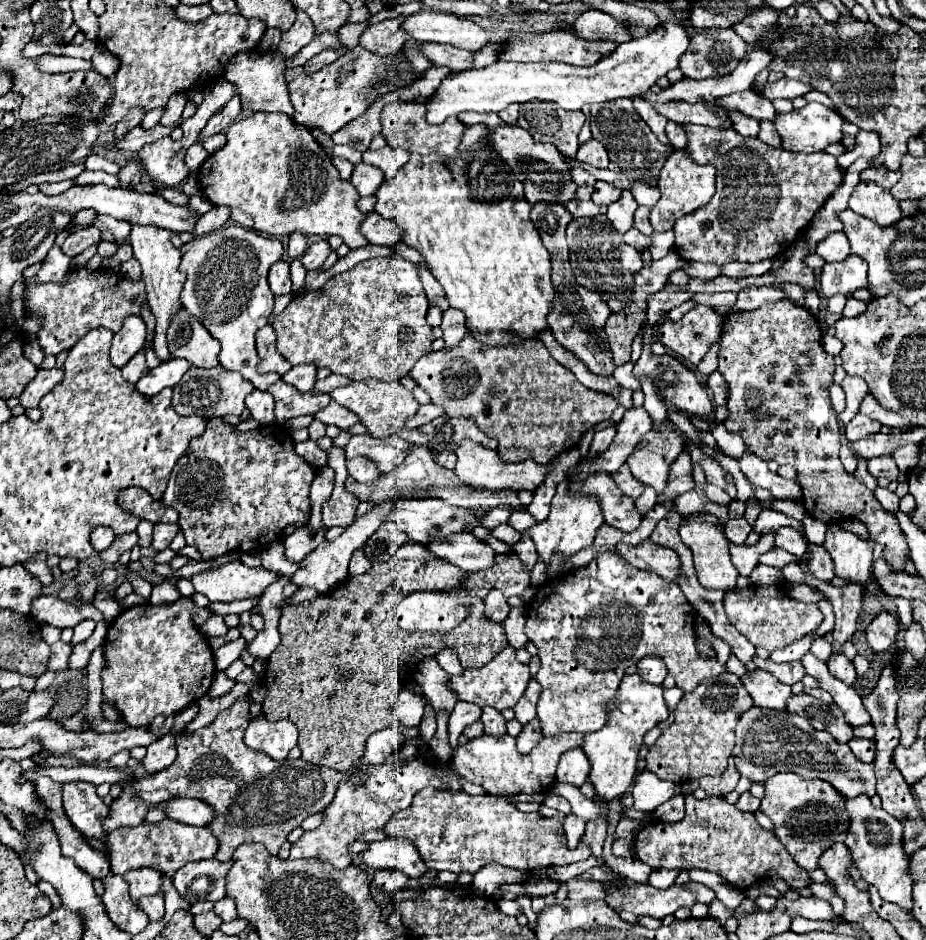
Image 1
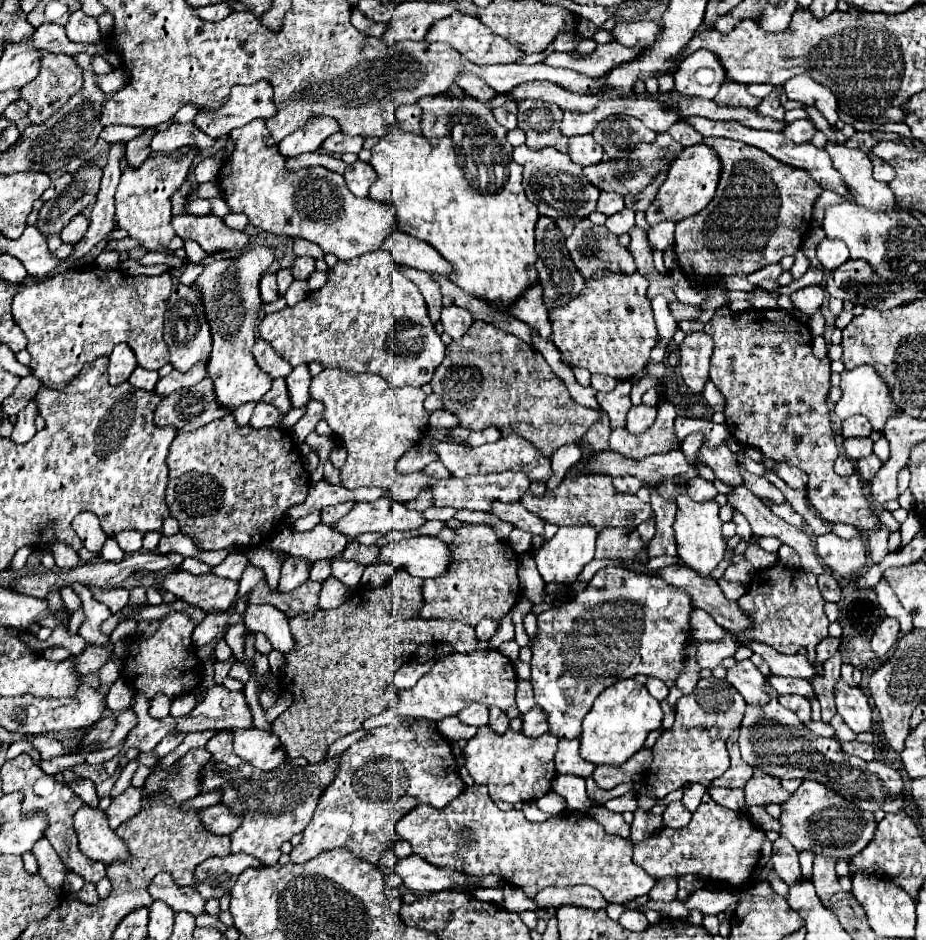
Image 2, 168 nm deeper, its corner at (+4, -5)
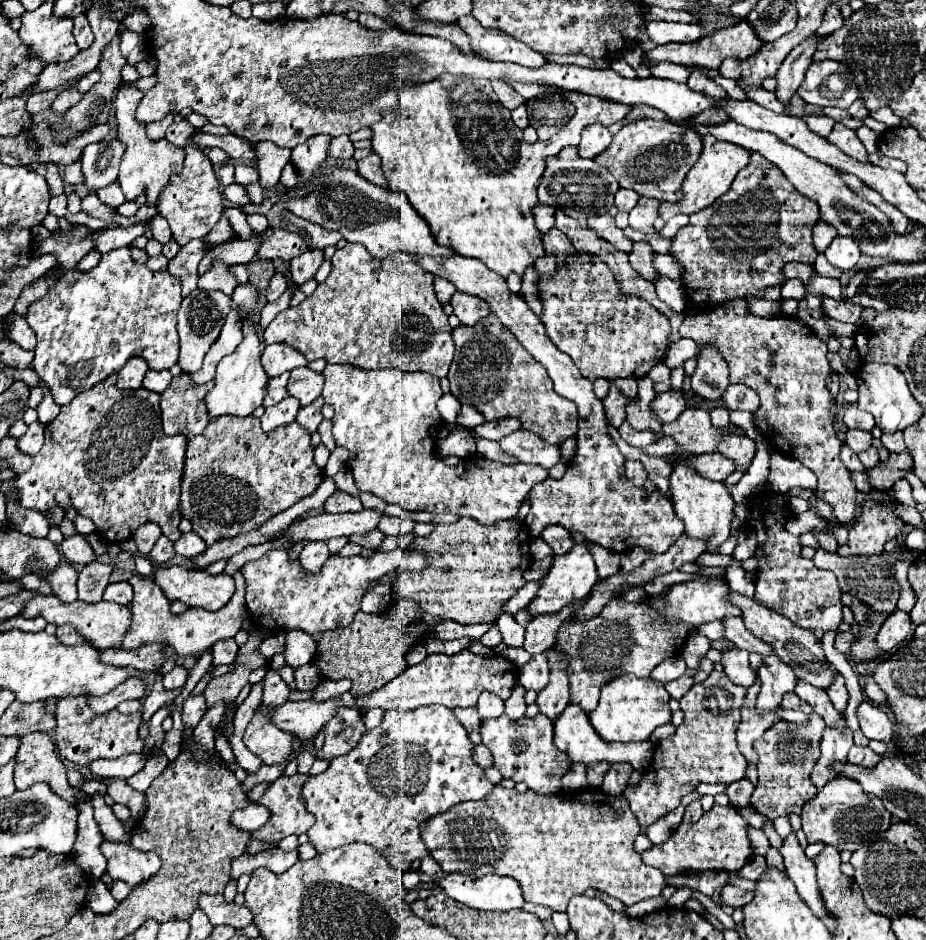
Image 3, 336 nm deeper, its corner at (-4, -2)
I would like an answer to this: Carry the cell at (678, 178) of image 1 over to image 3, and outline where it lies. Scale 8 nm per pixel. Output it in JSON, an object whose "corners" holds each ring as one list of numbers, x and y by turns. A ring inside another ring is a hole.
{"corners":[[704,136,700,158,690,168,688,176,682,182,682,200,662,202,660,204,660,218,670,220,676,214,694,214,694,212,710,206,716,198,720,198,722,194,726,194,730,190,732,180,748,162,750,162,750,154,746,150,742,150,742,146,734,146,732,142,716,140,714,136]]}

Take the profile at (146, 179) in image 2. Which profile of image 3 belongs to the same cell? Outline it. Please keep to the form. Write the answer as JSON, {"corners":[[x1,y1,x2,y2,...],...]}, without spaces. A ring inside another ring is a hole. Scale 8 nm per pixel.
{"corners":[[122,86,114,98,114,116,116,116,118,140,126,146,126,152,124,152,122,162,120,162,118,182,120,182,120,188,122,188,128,202,136,200,138,196,144,196,148,206,158,206,158,198,162,196,162,192,170,184,170,176,182,172,186,152,184,152,184,148,170,144,168,140,150,142,150,138,146,138,144,124,134,118,134,110,136,110,140,98,142,98,142,92,132,88,132,86]]}

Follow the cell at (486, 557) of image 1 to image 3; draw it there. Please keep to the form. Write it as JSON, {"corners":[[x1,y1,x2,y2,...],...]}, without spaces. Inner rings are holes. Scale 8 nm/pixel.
{"corners":[[396,548,394,552,374,552,370,558,330,556,320,574,306,574,298,562,290,562,286,550,270,550,260,560,242,566,246,578,246,608,250,620,262,630,290,630,300,628,310,636,318,636,322,630,334,630,348,626,354,614,360,610,362,590,368,582,392,570,426,570,430,558,420,550]]}

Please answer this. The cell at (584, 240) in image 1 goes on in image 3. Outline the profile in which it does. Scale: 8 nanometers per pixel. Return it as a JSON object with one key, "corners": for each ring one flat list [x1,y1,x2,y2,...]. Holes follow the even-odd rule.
{"corners":[[604,214,604,216,592,216,588,220,588,226,592,230,598,232,600,238,608,240,616,250,622,250,622,252,630,252,632,250,632,242,624,236,624,232,614,224,614,218,610,214]]}

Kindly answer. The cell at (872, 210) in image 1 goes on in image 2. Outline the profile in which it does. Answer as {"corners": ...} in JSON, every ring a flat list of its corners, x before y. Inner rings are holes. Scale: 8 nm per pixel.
{"corners":[[828,141,824,149,832,157,834,167,842,173,850,189,850,201,876,211,886,211,894,207,892,189,872,177,872,161,864,151,850,149,834,141]]}

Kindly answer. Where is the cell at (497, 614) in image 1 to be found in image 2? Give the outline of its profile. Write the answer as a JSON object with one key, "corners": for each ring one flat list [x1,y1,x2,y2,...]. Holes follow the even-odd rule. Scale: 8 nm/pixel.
{"corners":[[490,617,482,619,482,621,476,625,476,635,478,635,480,641,488,641,494,633,496,633,496,623,494,623,494,619,490,619]]}

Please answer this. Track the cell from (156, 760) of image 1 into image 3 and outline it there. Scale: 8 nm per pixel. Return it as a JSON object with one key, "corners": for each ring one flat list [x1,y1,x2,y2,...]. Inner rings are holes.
{"corners":[[202,694,190,696,190,698,184,702,184,706,182,706,182,722,184,722,184,726,192,730,192,728,200,722,200,718,204,716,206,710,208,710,208,706,206,706]]}

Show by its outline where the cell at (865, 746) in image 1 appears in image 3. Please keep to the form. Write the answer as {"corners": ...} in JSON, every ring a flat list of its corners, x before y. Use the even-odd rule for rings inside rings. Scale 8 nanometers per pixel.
{"corners":[[852,746,850,752,848,752,848,762,860,764,860,766,866,766,866,768,876,766,880,760,882,760,882,756,872,752,868,746]]}

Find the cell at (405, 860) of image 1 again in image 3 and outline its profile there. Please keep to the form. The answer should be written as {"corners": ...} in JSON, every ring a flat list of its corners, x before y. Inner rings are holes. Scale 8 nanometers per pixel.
{"corners":[[448,872,446,876,430,876,450,898,478,910,510,910,522,908,524,898,520,884,508,876,470,876,460,872]]}

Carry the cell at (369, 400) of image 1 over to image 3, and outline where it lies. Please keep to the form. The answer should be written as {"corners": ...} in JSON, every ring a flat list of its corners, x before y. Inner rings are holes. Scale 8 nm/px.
{"corners":[[328,364,322,374,326,378,322,398,334,408,332,434,336,444,348,448,350,452,348,466,354,474,356,486,364,492,380,496,386,504,400,504,404,510,430,510,434,514,454,512,460,516,472,516,484,526,490,526,494,522,514,518,530,488,548,478,548,470,536,464,500,464,476,458,476,464,463,461,458,466,446,466,442,460,432,458,432,446,444,424,440,412,436,410,442,390,438,378,432,374,400,372,394,368,364,370,352,364]]}

